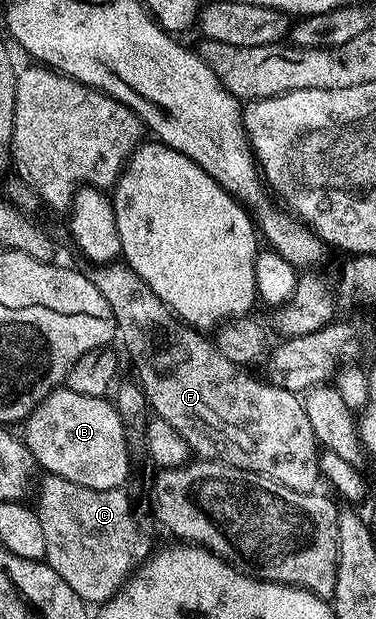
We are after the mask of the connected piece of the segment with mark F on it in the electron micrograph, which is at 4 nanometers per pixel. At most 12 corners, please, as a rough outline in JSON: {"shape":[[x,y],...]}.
{"shape":[[91,268],[151,414],[201,460],[321,482],[301,396]]}

